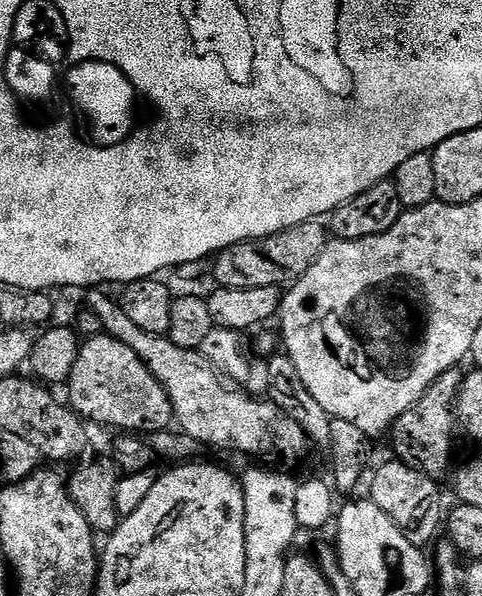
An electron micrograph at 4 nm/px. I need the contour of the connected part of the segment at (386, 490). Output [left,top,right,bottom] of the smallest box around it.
[368,459,444,546]

